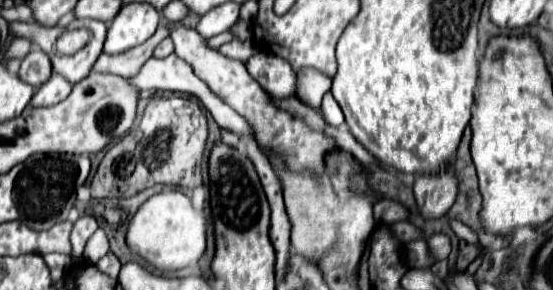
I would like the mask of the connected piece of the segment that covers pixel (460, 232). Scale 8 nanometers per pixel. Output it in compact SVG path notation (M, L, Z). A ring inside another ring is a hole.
M451 219L449 221L452 230L461 239L470 244L478 244L479 240L477 234L468 226L464 225L460 221Z

